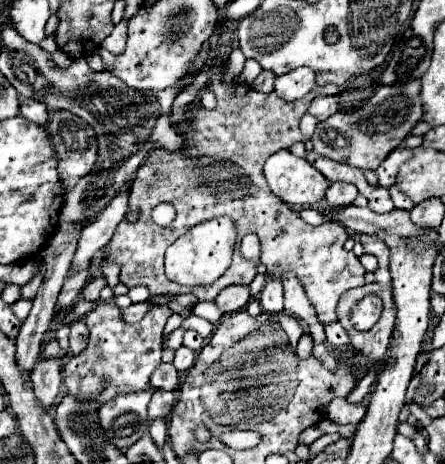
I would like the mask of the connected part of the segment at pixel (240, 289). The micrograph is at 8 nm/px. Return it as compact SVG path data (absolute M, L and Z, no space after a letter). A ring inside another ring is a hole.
M230 285L220 291L216 297L216 305L224 315L232 315L240 311L250 301L250 289L244 285Z

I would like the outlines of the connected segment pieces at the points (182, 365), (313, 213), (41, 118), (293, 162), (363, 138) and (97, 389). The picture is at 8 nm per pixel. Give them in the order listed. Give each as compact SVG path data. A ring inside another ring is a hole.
M180 347L176 351L176 357L174 357L174 365L178 371L186 371L194 365L194 359L196 359L196 351L188 349L188 347Z
M304 209L304 211L300 213L300 217L302 217L306 223L310 223L310 225L322 225L322 223L328 221L328 219L326 219L320 211L316 211L316 209Z
M20 97L20 115L36 125L44 125L48 121L48 107L40 101Z
M290 151L270 155L264 163L264 175L272 193L288 205L310 207L318 203L330 187L330 181L316 167Z
M412 81L406 85L392 85L392 87L378 87L376 93L366 103L362 103L362 107L342 109L334 113L332 117L328 117L326 121L320 121L312 135L314 151L328 159L334 159L352 167L376 169L384 161L384 157L392 149L396 149L402 143L402 139L410 133L410 129L420 121L422 103L420 103L418 91L420 91L420 81ZM330 129L342 135L348 143L344 147L334 147L332 145L334 135L330 135Z
M100 303L84 317L90 331L88 347L80 355L72 355L62 371L68 395L92 401L100 407L120 393L150 387L150 375L162 363L162 331L172 311L168 305L152 306L138 323L126 323L120 313L122 309L114 303Z

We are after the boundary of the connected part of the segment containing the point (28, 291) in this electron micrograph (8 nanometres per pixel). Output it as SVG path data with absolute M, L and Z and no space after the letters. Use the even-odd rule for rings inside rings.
M42 261L42 263L38 265L38 273L36 273L26 285L20 287L20 295L22 295L22 299L32 301L32 299L36 297L36 291L38 291L38 287L40 287L40 283L44 281L44 269L46 269L46 265L44 265L44 261Z

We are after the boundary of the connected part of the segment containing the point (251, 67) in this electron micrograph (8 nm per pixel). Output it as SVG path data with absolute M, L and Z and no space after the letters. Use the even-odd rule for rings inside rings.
M248 59L246 65L244 65L244 71L240 73L240 83L248 83L250 85L258 77L260 71L262 71L260 63L256 59Z

